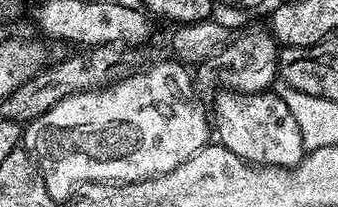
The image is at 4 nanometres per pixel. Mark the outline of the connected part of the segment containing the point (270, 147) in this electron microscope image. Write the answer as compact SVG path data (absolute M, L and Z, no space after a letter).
M218 91L213 94L212 100L212 125L216 130L217 144L228 147L232 155L240 155L240 159L244 159L249 165L271 165L285 169L291 169L302 161L304 148L299 124L277 92Z

